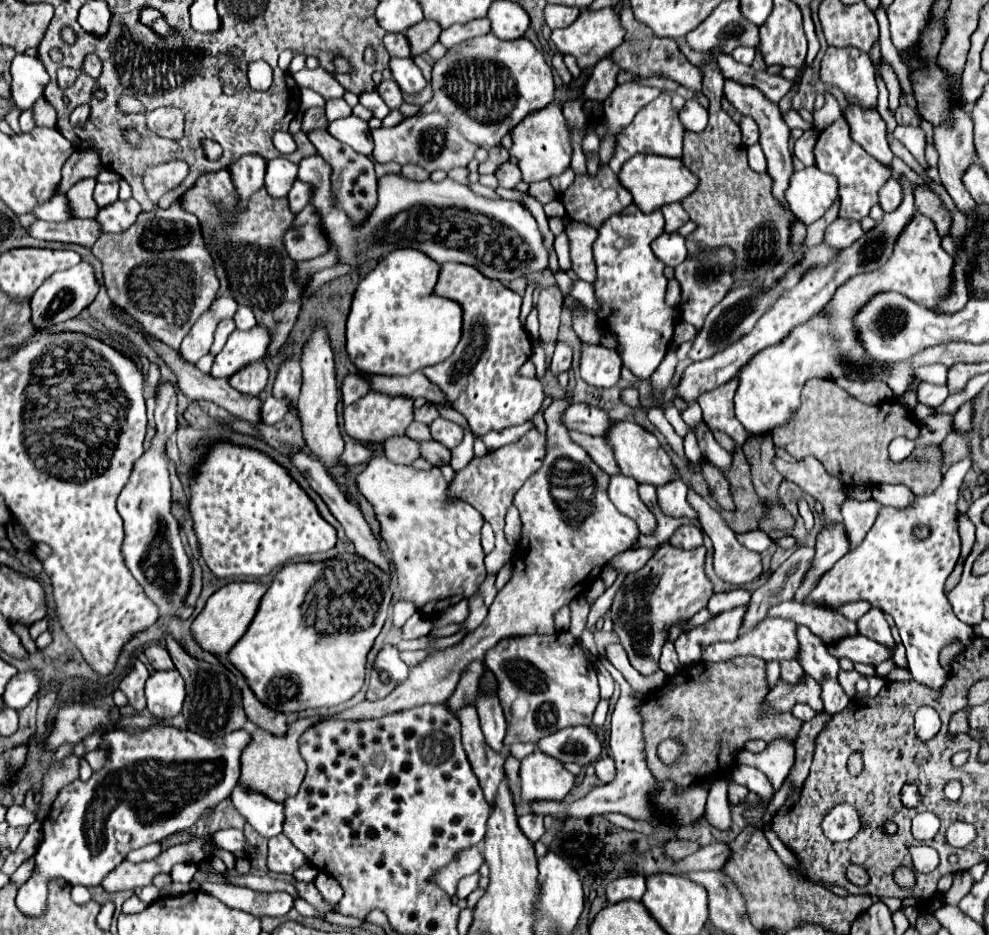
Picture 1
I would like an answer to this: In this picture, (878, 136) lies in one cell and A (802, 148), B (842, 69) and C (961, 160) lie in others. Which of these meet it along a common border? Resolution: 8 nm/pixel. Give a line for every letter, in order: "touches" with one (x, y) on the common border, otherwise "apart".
A: apart
B: touches (861, 107)
C: apart

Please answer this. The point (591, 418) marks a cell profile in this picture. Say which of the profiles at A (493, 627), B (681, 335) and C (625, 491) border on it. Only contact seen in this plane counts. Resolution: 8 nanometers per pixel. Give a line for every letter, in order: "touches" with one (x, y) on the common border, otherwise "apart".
A: touches (563, 419)
B: apart
C: apart

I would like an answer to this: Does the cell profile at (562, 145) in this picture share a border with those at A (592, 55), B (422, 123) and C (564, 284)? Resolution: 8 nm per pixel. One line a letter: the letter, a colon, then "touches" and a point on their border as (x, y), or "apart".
A: apart
B: touches (530, 113)
C: apart

